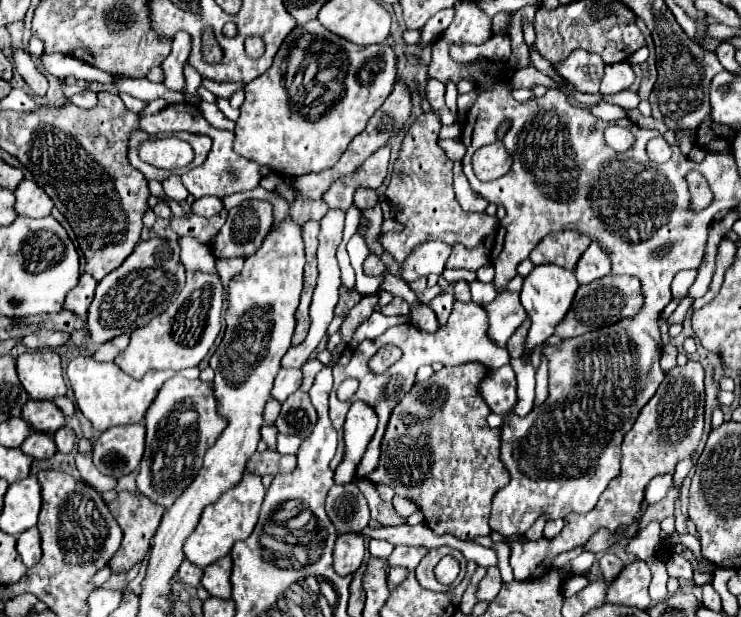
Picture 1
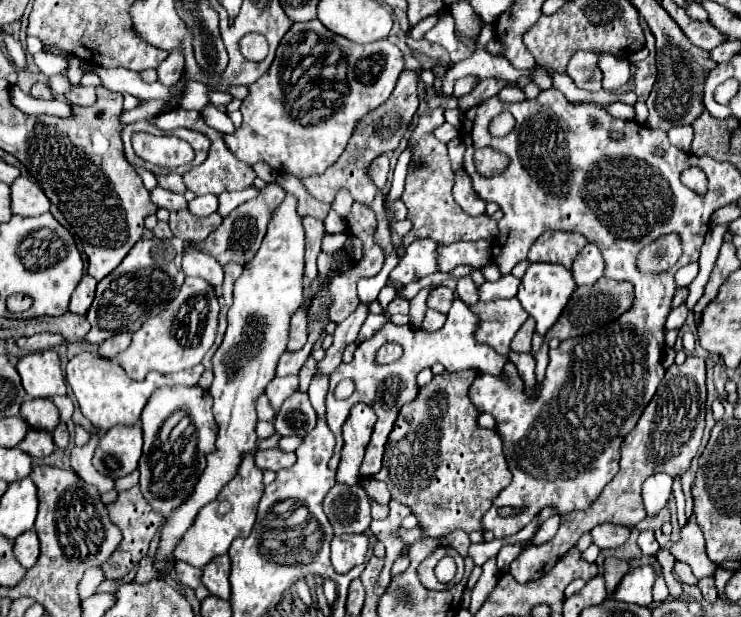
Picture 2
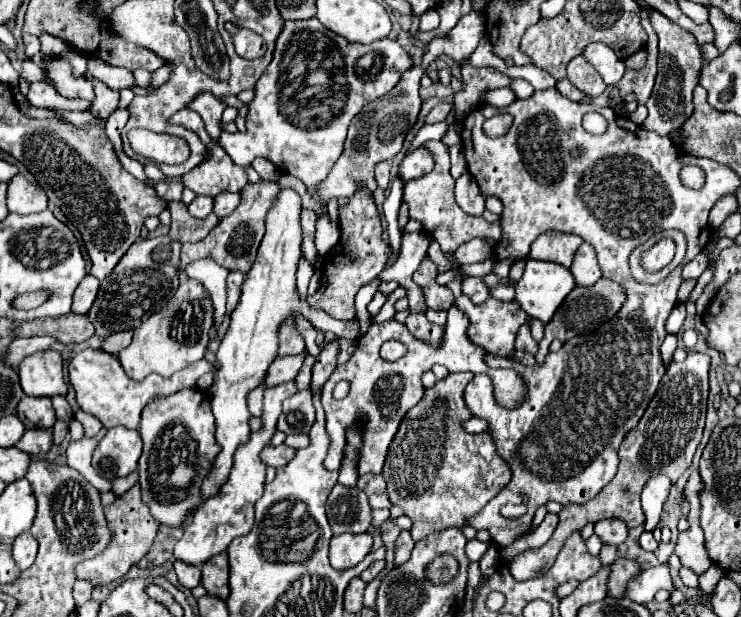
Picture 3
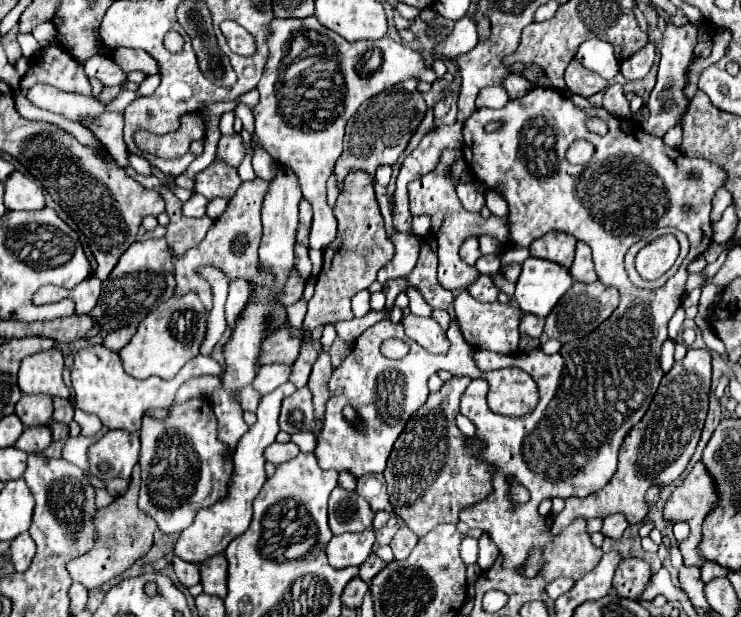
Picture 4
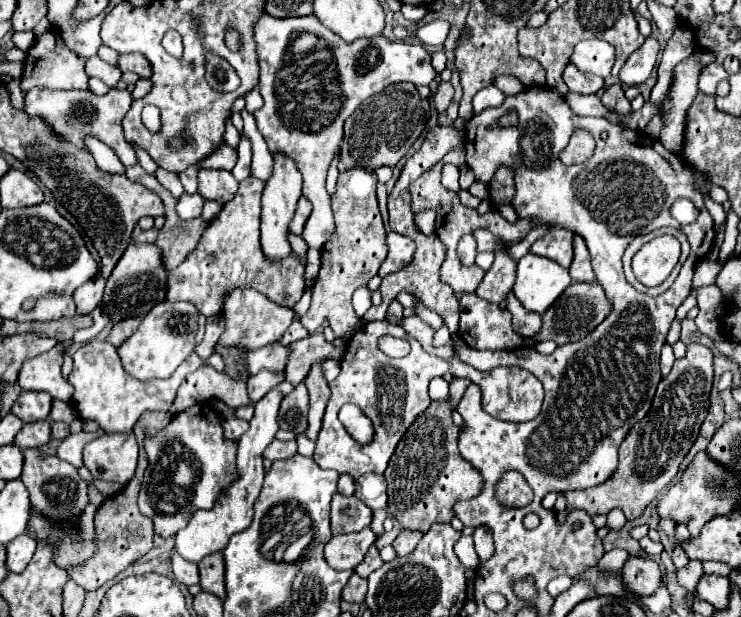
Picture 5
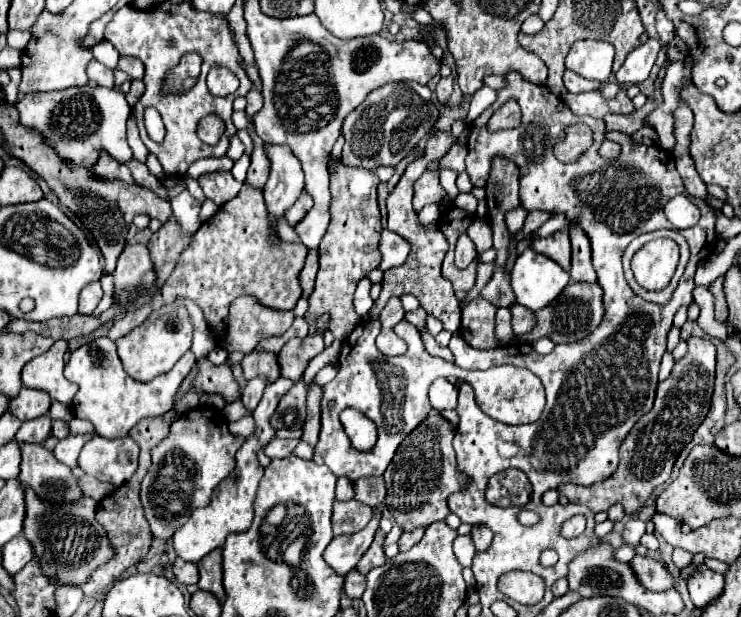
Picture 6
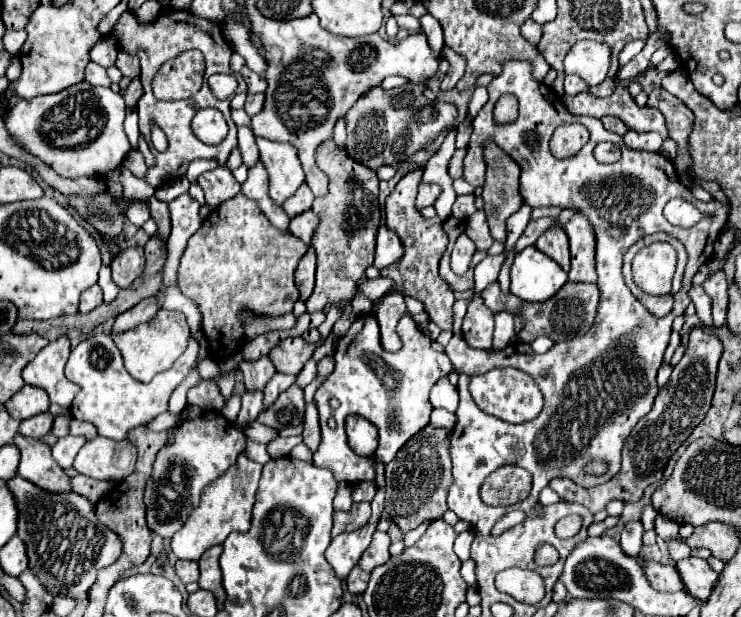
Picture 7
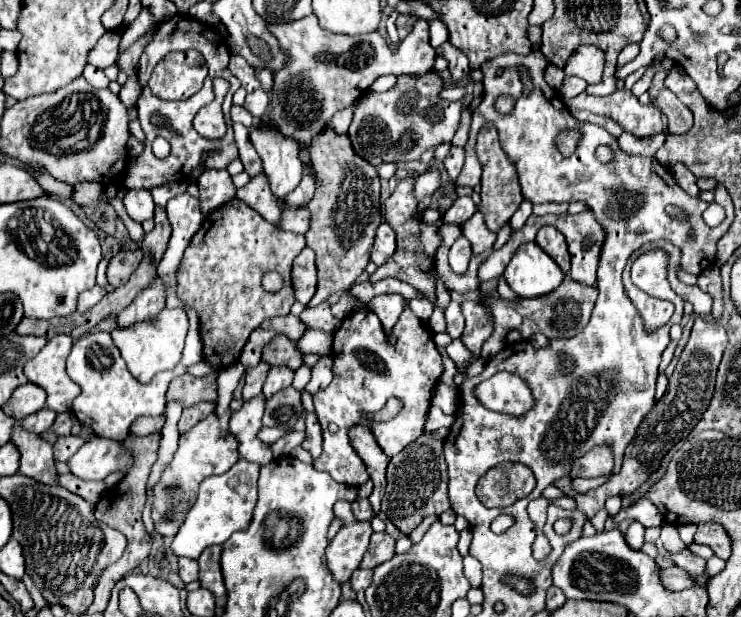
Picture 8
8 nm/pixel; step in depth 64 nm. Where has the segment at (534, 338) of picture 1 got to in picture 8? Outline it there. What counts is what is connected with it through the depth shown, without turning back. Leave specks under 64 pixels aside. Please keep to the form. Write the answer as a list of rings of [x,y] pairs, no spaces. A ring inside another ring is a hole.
[[[536,242],[522,244],[504,270],[508,286],[522,298],[552,292],[564,278],[558,264]]]

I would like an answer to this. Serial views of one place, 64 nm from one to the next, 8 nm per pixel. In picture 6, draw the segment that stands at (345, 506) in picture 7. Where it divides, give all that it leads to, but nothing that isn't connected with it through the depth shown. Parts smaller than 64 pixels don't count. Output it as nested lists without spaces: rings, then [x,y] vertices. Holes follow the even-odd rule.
[[[338,478],[338,484],[336,484],[336,500],[338,502],[348,502],[354,498],[354,486],[348,478]]]

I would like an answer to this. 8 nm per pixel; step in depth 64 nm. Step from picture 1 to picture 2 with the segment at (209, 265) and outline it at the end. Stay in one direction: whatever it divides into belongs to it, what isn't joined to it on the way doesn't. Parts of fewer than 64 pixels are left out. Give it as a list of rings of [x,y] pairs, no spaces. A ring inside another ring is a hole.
[[[188,242],[184,244],[182,270],[186,276],[200,276],[200,278],[208,280],[214,286],[214,290],[220,294],[220,288],[224,282],[224,274],[222,274],[224,268],[212,256],[198,252],[198,250],[190,250]]]

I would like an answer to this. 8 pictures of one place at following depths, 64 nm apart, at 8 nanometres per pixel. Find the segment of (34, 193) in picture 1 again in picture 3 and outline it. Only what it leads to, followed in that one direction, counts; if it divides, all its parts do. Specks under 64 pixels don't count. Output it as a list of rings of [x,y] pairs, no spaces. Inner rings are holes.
[[[22,174],[8,182],[8,210],[16,214],[42,212],[48,206],[48,198],[40,184],[28,182]]]

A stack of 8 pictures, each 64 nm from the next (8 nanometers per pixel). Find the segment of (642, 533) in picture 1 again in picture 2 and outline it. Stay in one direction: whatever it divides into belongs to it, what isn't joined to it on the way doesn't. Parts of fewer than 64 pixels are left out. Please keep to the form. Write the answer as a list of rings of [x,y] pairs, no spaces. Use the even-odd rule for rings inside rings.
[[[652,529],[642,531],[637,539],[637,544],[642,554],[646,556],[654,556],[660,549]]]

